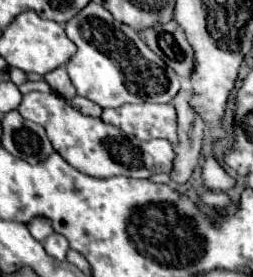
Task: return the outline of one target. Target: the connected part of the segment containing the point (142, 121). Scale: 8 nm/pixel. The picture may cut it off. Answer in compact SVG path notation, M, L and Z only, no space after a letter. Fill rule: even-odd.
M141 103L105 109L101 119L127 135L135 135L141 141L163 137L169 143L177 143L177 115L175 107L169 103Z

